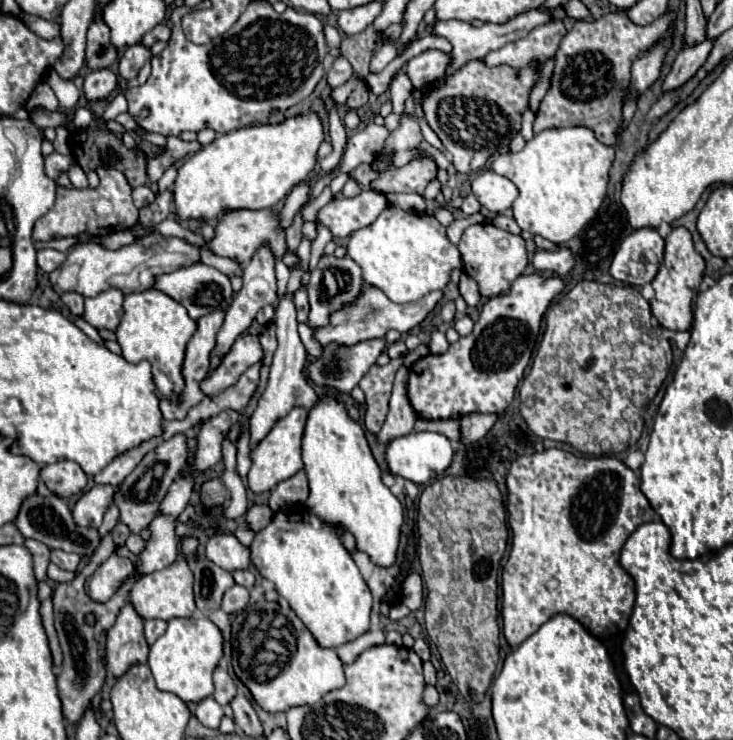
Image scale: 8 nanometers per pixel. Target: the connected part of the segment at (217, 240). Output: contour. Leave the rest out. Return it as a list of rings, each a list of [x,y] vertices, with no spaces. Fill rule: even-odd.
[[[228,209],[226,213],[222,213],[218,217],[218,223],[214,227],[214,239],[206,241],[206,247],[212,249],[216,255],[234,259],[234,261],[238,261],[242,265],[250,263],[250,259],[258,253],[258,249],[262,245],[272,251],[276,261],[286,263],[290,271],[294,267],[298,267],[300,259],[298,259],[296,253],[288,251],[284,229],[280,227],[280,215],[274,209],[258,209],[258,211],[252,211],[252,209]]]

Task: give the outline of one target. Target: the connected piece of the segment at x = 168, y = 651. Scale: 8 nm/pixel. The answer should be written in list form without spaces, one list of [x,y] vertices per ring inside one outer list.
[[[208,617],[170,619],[168,629],[150,647],[148,665],[160,691],[170,691],[182,701],[202,701],[214,693],[212,673],[222,659],[222,633]]]

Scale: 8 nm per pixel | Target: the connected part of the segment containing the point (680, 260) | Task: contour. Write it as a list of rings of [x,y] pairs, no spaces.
[[[676,227],[672,233],[666,237],[666,251],[664,251],[664,261],[660,265],[658,275],[652,281],[652,287],[656,291],[654,299],[650,301],[652,313],[658,319],[658,323],[666,329],[672,331],[686,331],[692,325],[692,301],[698,293],[698,287],[704,277],[704,259],[694,251],[692,245],[692,235],[686,227]]]

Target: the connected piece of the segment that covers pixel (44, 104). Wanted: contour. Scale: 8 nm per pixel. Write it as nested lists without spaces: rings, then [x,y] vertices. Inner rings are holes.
[[[36,85],[30,99],[26,101],[26,105],[22,109],[16,111],[18,119],[28,119],[32,109],[58,109],[58,99],[54,95],[54,91],[50,89],[50,85]]]

